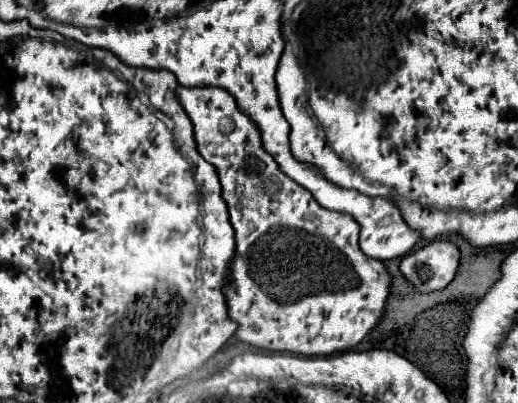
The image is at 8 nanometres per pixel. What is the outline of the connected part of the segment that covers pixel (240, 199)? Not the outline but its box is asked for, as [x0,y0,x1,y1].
[177,86,389,356]

